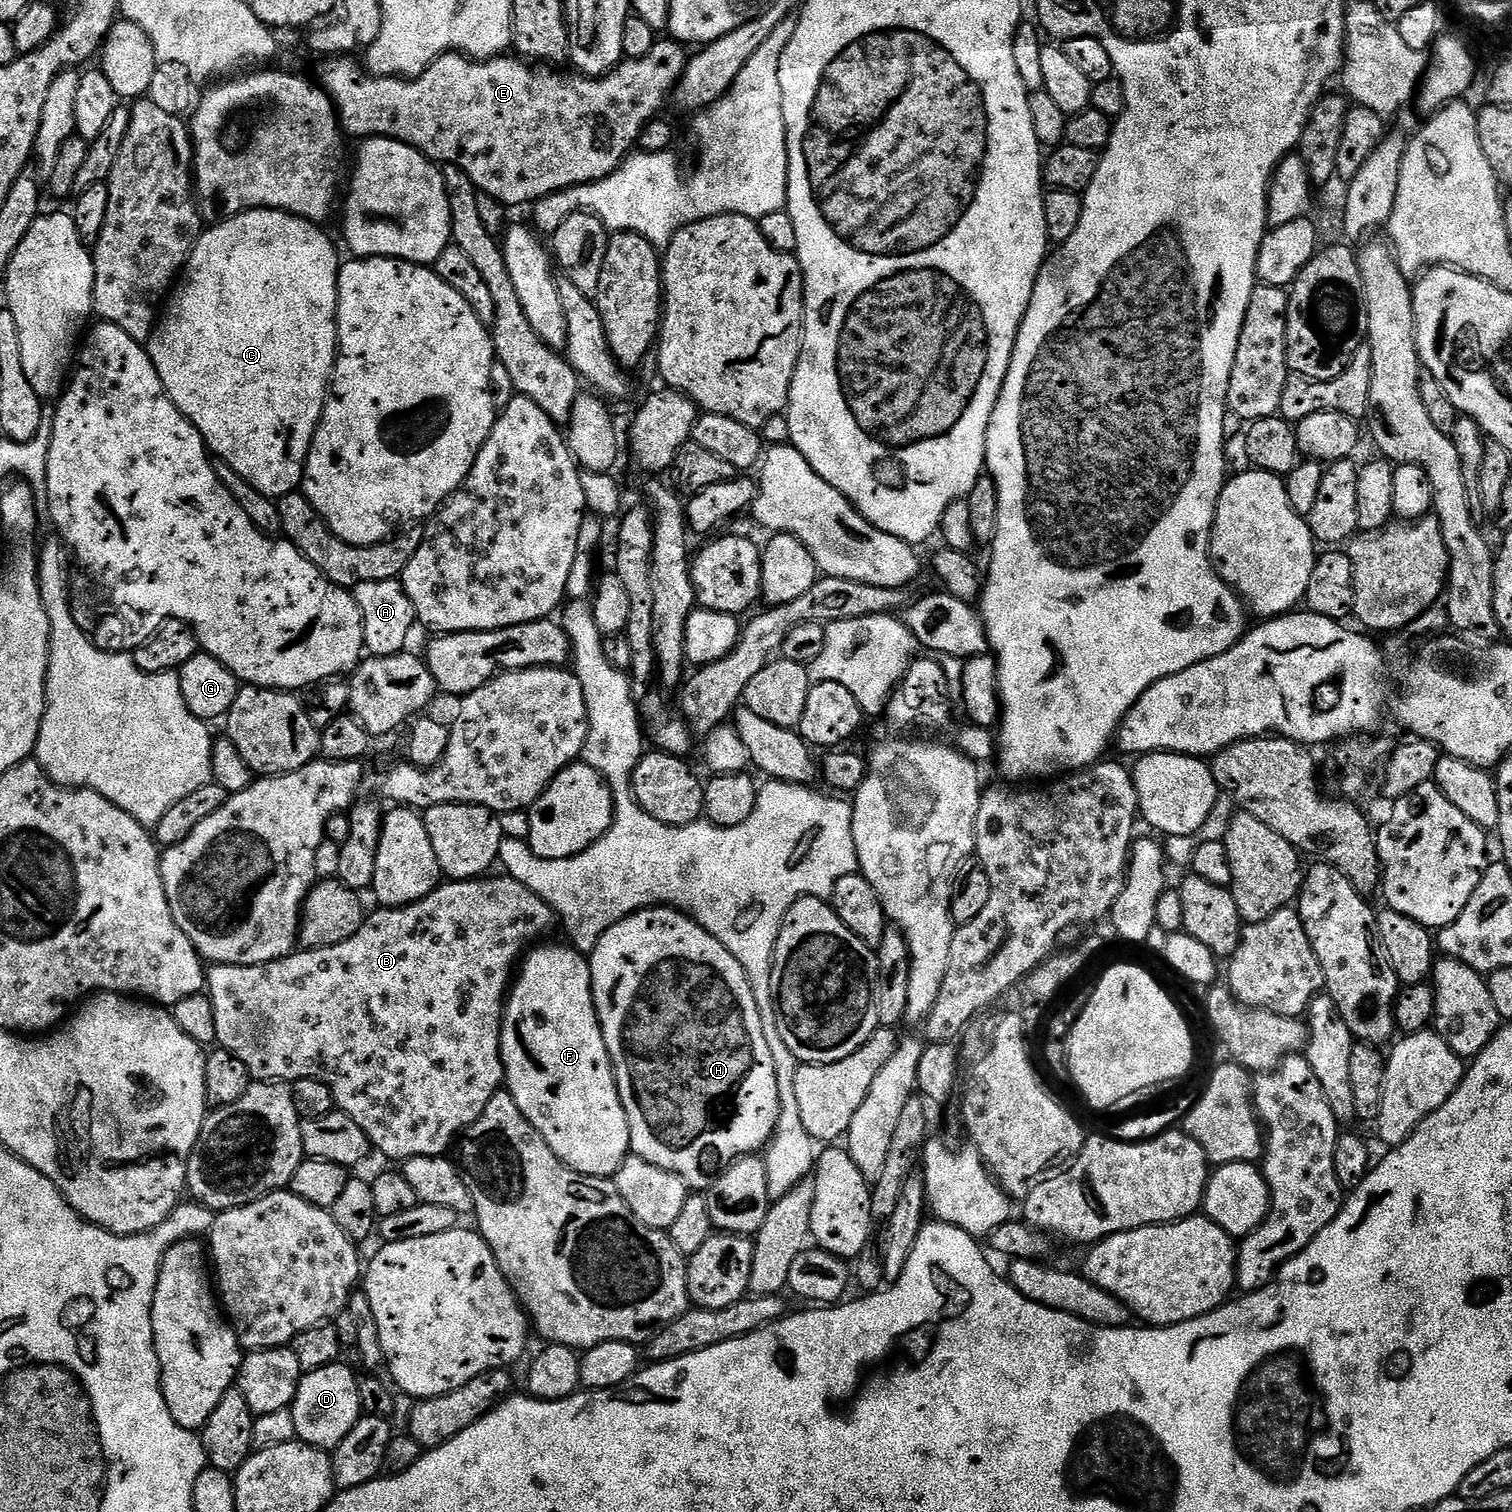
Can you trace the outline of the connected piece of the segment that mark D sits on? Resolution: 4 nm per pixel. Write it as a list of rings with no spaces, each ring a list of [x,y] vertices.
[[[344,1362],[305,1372],[300,1377],[291,1409],[296,1435],[303,1443],[315,1448],[335,1450],[342,1438],[346,1438],[346,1434],[350,1434],[350,1430],[354,1430],[354,1426],[360,1421],[360,1380]]]

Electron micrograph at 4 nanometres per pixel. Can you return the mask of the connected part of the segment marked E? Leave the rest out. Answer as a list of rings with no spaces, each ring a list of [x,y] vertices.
[[[660,38],[657,39],[656,45],[650,50],[650,54],[646,54],[637,60],[625,58],[612,71],[607,72],[605,76],[598,77],[577,74],[572,70],[556,72],[560,70],[553,70],[548,66],[533,66],[531,63],[525,62],[512,54],[501,54],[491,60],[473,60],[457,51],[446,52],[443,56],[433,60],[432,65],[421,76],[415,78],[374,76],[361,61],[359,64],[358,61],[352,60],[356,58],[345,54],[325,59],[321,63],[324,65],[320,68],[321,81],[319,80],[319,83],[332,100],[332,105],[336,107],[338,123],[349,137],[389,136],[391,140],[400,140],[411,148],[417,148],[420,153],[433,162],[439,162],[441,165],[453,164],[454,167],[461,168],[480,187],[479,191],[483,195],[493,196],[494,199],[499,200],[505,206],[511,206],[511,204],[528,204],[527,206],[532,206],[535,205],[537,200],[551,196],[554,192],[564,192],[567,188],[573,188],[576,184],[597,184],[602,178],[606,178],[619,168],[620,163],[637,147],[642,129],[661,115],[660,107],[663,106],[664,99],[667,96],[669,99],[673,95],[676,83],[680,81],[680,76],[690,59],[689,53],[684,52],[687,52],[685,45],[671,38]]]

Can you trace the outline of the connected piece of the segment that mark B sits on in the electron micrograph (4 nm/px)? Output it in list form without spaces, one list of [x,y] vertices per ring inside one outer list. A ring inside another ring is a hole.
[[[499,875],[444,882],[426,898],[404,908],[381,907],[376,910],[380,912],[373,916],[371,913],[365,919],[354,938],[338,942],[338,946],[296,950],[290,956],[251,968],[242,968],[239,964],[212,964],[206,972],[206,995],[214,1006],[216,1044],[234,1054],[234,1058],[239,1058],[246,1070],[250,1070],[253,1081],[317,1080],[330,1086],[336,1108],[354,1118],[354,1122],[358,1122],[358,1126],[372,1143],[373,1149],[377,1153],[381,1152],[388,1160],[403,1162],[419,1156],[445,1155],[464,1129],[480,1117],[482,1110],[486,1110],[486,1102],[490,1102],[490,1098],[501,1091],[504,1084],[504,1063],[500,1057],[500,1023],[504,1021],[504,1006],[514,980],[514,969],[529,945],[536,942],[531,940],[550,931],[552,920],[554,924],[553,910],[546,901],[522,886],[522,882],[518,882],[513,876]]]

